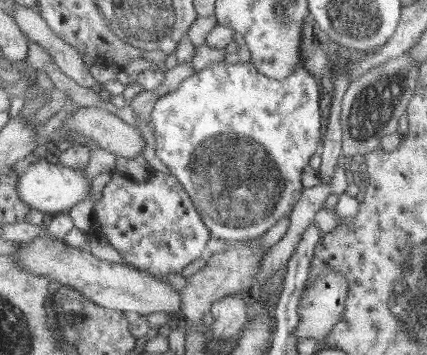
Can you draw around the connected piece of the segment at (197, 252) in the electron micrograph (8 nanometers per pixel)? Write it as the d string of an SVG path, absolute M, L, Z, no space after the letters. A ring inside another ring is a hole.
M118 170L111 173L111 180L93 208L93 224L107 239L107 243L120 253L125 264L161 280L167 280L167 274L180 274L195 259L206 256L207 243L212 238L204 217L177 176L155 170L145 181L133 180Z

